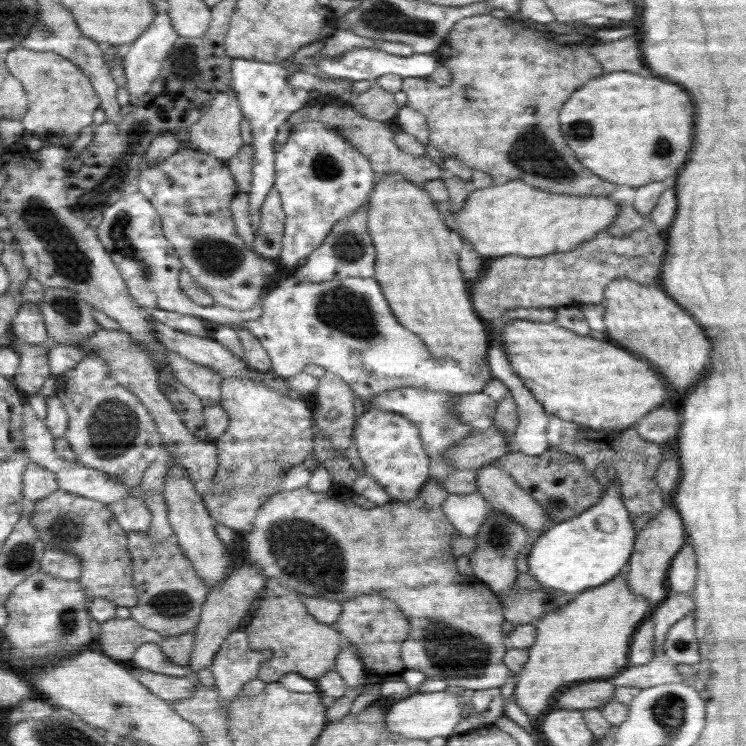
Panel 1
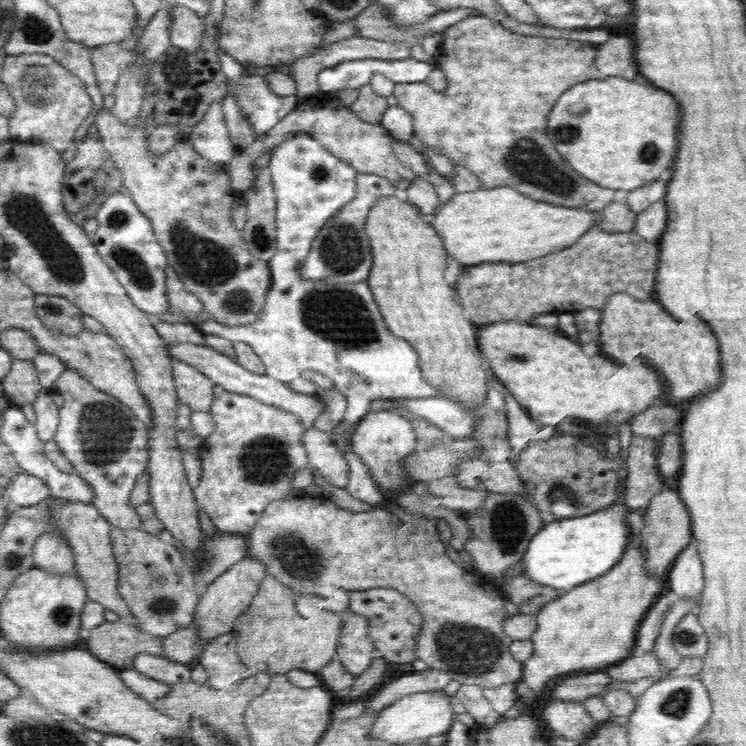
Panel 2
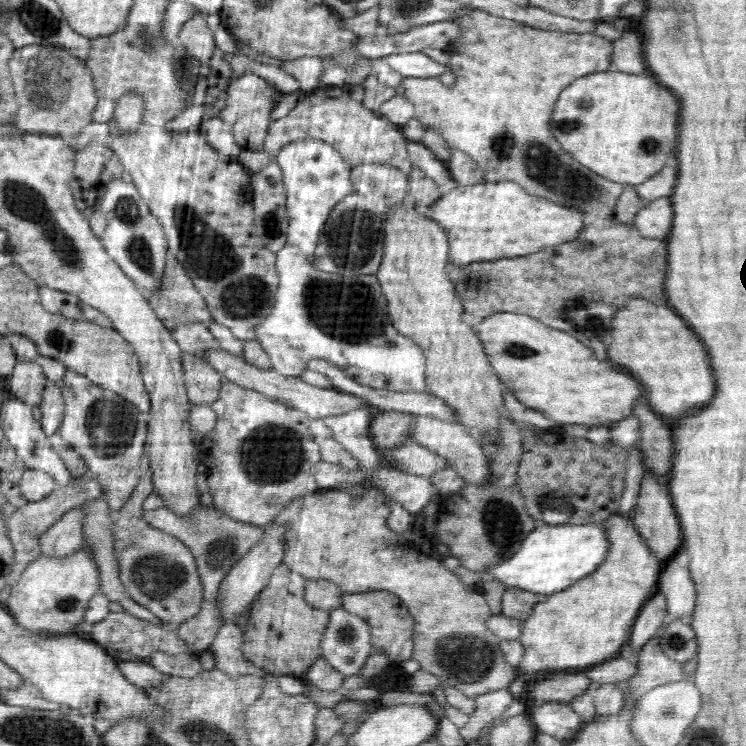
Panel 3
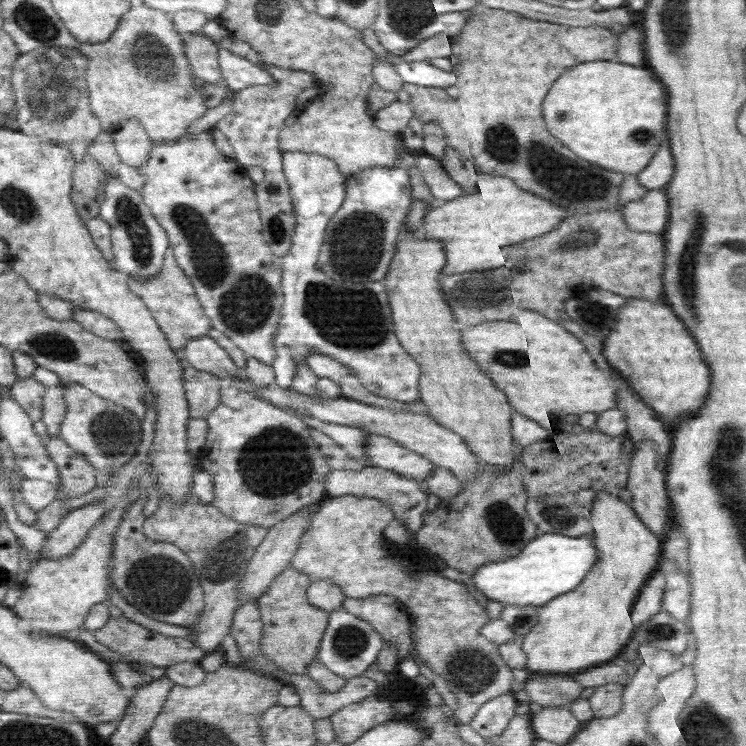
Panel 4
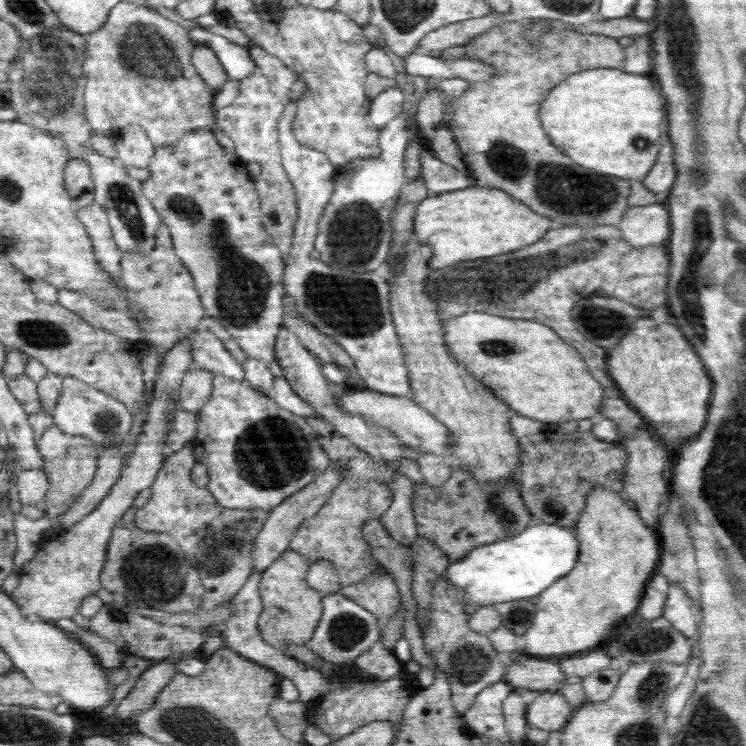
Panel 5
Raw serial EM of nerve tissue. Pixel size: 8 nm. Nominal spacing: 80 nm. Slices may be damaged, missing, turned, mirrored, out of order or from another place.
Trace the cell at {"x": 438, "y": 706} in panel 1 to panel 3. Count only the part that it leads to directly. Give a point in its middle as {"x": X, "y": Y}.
{"x": 393, "y": 729}

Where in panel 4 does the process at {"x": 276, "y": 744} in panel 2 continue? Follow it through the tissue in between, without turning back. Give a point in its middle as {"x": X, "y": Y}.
{"x": 289, "y": 731}

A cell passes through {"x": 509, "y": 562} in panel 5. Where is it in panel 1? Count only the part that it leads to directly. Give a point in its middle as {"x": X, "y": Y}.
{"x": 587, "y": 552}

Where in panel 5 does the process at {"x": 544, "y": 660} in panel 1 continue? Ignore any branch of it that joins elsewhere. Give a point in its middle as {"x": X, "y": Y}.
{"x": 618, "y": 553}

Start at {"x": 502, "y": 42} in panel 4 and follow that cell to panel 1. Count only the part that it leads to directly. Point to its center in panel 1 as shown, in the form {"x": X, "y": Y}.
{"x": 500, "y": 116}

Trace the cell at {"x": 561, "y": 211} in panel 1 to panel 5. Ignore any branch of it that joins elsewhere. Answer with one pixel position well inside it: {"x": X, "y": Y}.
{"x": 472, "y": 223}

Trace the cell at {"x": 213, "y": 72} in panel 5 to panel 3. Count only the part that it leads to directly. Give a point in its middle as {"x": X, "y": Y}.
{"x": 195, "y": 37}

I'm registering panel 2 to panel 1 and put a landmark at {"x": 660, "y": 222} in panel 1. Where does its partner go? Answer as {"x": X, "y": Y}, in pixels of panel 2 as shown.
{"x": 653, "y": 227}

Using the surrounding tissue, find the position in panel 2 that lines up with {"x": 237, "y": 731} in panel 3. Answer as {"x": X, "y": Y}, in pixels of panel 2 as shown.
{"x": 244, "y": 726}

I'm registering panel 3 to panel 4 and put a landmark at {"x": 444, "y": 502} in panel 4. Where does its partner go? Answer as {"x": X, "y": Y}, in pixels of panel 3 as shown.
{"x": 441, "y": 493}

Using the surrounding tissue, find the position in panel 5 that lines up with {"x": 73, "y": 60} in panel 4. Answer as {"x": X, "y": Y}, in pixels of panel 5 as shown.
{"x": 70, "y": 51}

